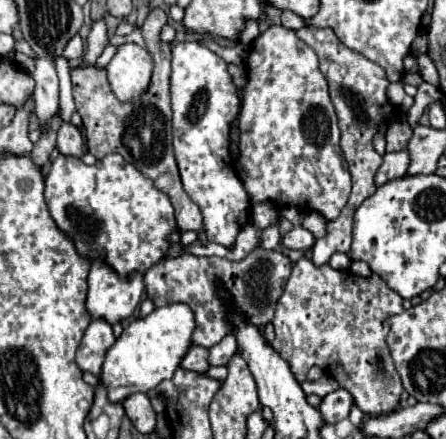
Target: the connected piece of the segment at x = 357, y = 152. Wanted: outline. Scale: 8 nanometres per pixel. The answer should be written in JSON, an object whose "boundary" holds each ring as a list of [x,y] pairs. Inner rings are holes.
{"boundary":[[[303,27],[295,31],[297,37],[301,41],[305,41],[319,57],[319,69],[323,73],[323,77],[329,83],[329,93],[331,93],[331,101],[335,105],[337,111],[337,119],[339,119],[339,129],[341,129],[341,149],[343,155],[347,159],[349,165],[349,173],[353,177],[353,191],[349,195],[349,201],[345,205],[345,209],[341,211],[341,215],[333,221],[327,223],[329,231],[327,237],[317,241],[317,247],[313,247],[313,265],[321,267],[329,261],[329,257],[337,251],[341,253],[349,253],[351,247],[351,231],[353,231],[353,215],[357,211],[357,207],[369,197],[373,195],[375,187],[375,173],[383,163],[383,157],[379,157],[379,153],[375,153],[373,149],[373,137],[377,133],[387,133],[389,125],[399,117],[399,109],[395,105],[391,105],[391,101],[387,99],[387,87],[389,87],[389,79],[383,71],[381,65],[369,61],[365,55],[345,47],[339,37],[335,35],[333,29],[325,27],[325,29],[313,29],[313,27]]]}

